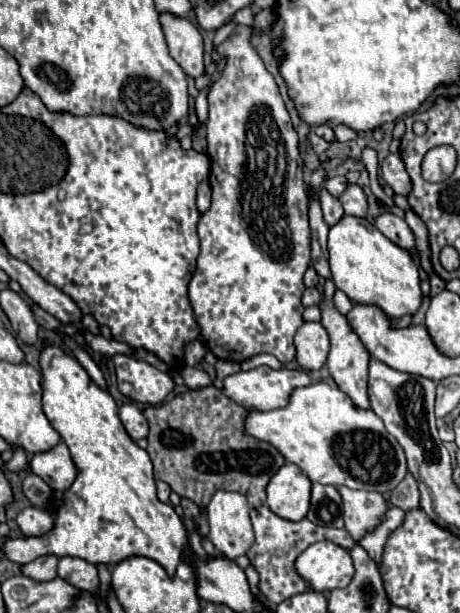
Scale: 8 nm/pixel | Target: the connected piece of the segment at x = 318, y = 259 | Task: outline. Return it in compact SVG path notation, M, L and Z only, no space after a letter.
M317 190L311 192L311 202L309 202L309 224L311 224L311 258L315 272L329 280L331 278L331 270L327 264L327 232L329 226L323 220L321 208L319 208L319 200L317 200Z

